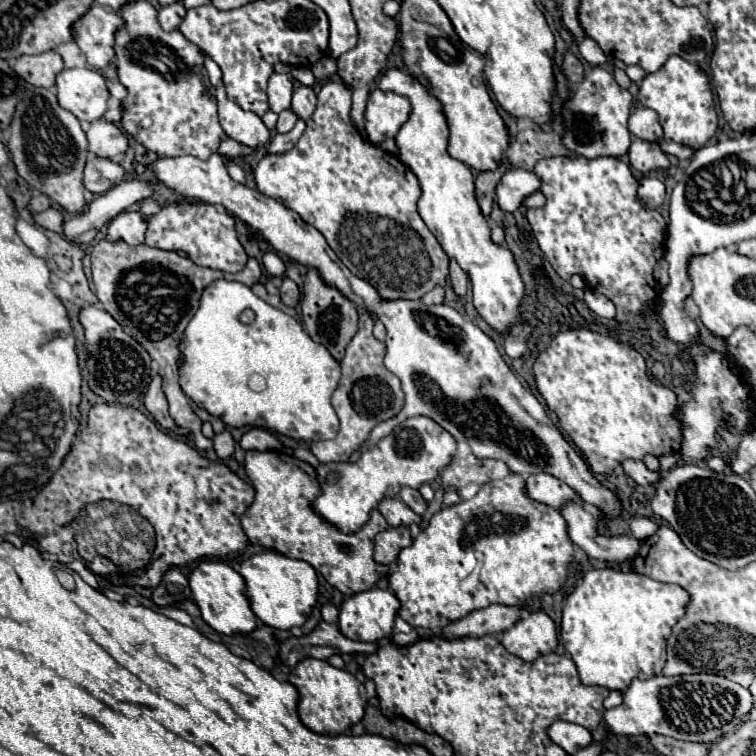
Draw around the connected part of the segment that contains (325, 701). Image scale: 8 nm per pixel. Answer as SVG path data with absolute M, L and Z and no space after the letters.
M314 658L302 660L290 672L288 682L294 684L300 694L300 704L298 704L300 720L316 734L342 734L352 724L358 724L364 716L368 700L364 684L358 682L354 674L338 670L324 660L314 660Z

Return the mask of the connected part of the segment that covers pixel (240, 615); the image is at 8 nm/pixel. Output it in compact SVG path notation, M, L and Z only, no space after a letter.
M202 560L188 576L192 598L208 626L220 634L244 634L256 628L256 616L244 596L244 578L224 562Z

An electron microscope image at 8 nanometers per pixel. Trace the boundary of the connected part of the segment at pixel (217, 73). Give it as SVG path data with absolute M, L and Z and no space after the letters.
M206 56L204 59L204 67L206 68L210 83L214 87L217 87L223 84L222 72L218 67L218 65L209 56Z

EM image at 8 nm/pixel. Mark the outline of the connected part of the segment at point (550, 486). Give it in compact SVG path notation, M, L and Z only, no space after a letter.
M544 472L532 474L526 478L526 494L532 500L542 502L552 508L560 508L566 500L580 500L578 494L568 484L560 482L552 474L544 474Z

